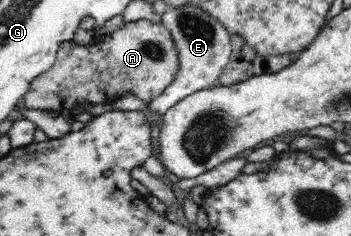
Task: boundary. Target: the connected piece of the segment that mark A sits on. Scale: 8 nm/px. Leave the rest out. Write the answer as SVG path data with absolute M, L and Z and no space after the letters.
M147 19L125 21L111 34L97 34L86 48L73 39L61 42L53 66L34 78L23 104L29 110L57 111L74 117L89 112L88 106L112 103L127 93L147 104L167 89L175 74L177 47L169 29Z

